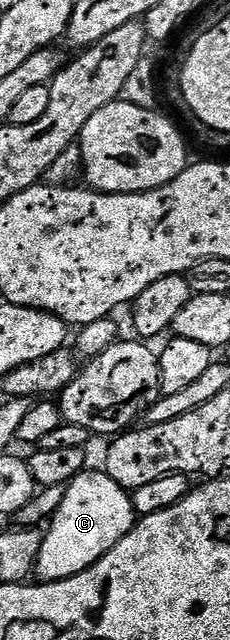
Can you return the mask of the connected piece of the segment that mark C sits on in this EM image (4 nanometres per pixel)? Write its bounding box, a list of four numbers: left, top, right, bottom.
[34,471,136,582]

